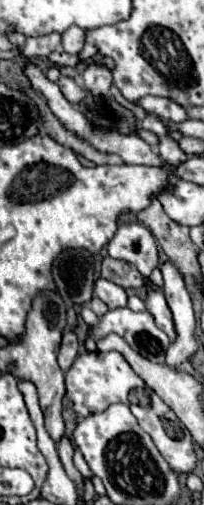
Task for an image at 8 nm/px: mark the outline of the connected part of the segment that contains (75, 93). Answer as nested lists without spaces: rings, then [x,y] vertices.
[[[61,76],[59,78],[59,88],[61,88],[61,92],[63,92],[63,96],[69,100],[69,102],[73,102],[73,104],[79,104],[83,98],[85,98],[85,92],[83,92],[83,88],[73,80],[73,78],[67,78],[67,76]]]

